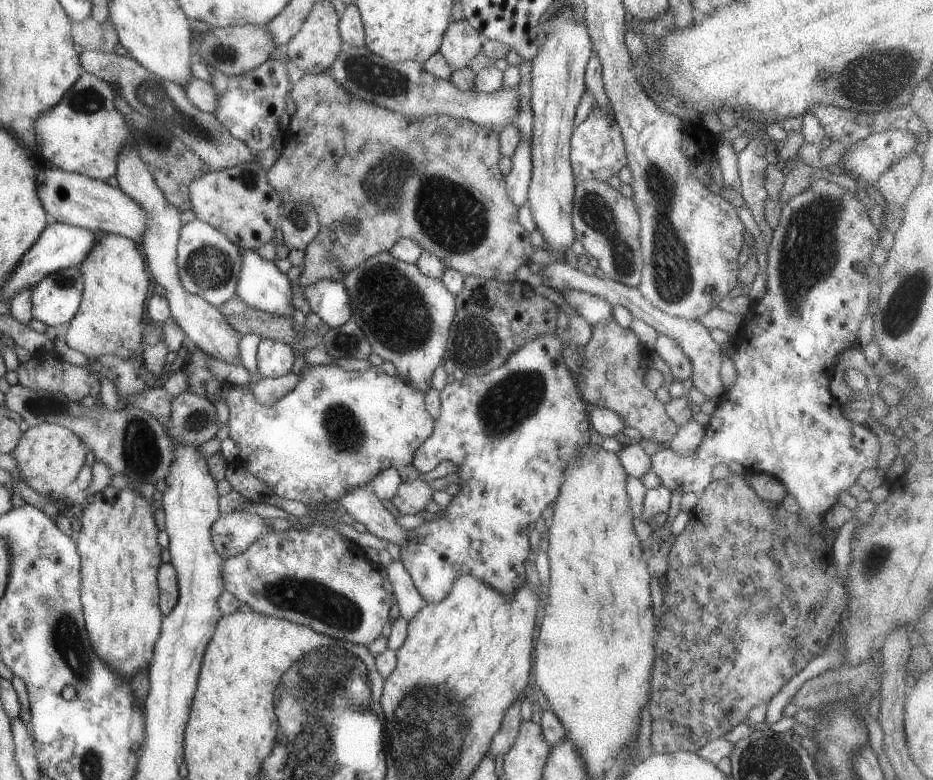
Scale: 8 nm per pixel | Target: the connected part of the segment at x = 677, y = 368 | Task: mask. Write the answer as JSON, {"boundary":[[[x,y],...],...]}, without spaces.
{"boundary":[[[658,334],[654,350],[670,366],[676,381],[682,383],[684,380],[691,379],[693,376],[693,365],[689,356],[683,352],[680,344],[674,338],[666,334]]]}

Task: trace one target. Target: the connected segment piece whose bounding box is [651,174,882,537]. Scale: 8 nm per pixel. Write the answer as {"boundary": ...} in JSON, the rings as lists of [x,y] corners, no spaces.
{"boundary":[[[823,174],[815,177],[811,186],[794,196],[783,208],[782,216],[780,216],[780,224],[772,234],[772,243],[768,246],[768,269],[766,275],[765,292],[758,298],[758,302],[754,302],[754,308],[758,311],[755,316],[747,318],[744,324],[744,330],[740,330],[740,342],[744,342],[744,346],[734,346],[736,358],[731,358],[732,362],[736,362],[736,370],[753,370],[754,374],[736,374],[737,378],[744,378],[744,382],[748,386],[732,386],[726,394],[726,400],[718,403],[713,414],[710,415],[710,422],[706,425],[704,439],[700,447],[690,454],[690,456],[682,457],[672,453],[672,450],[666,448],[659,450],[657,454],[651,457],[651,469],[660,477],[662,485],[665,485],[670,491],[678,491],[682,493],[686,499],[686,503],[692,501],[696,496],[702,494],[711,482],[711,473],[714,466],[719,463],[733,464],[738,469],[742,468],[750,474],[766,474],[780,480],[783,486],[786,486],[788,493],[798,501],[800,510],[797,515],[801,522],[810,530],[814,531],[820,537],[826,535],[830,528],[825,524],[825,515],[830,511],[840,500],[840,494],[848,491],[849,488],[857,483],[858,476],[867,469],[877,467],[877,460],[881,449],[882,438],[872,432],[867,426],[854,424],[852,420],[847,419],[843,411],[836,406],[834,396],[830,394],[830,381],[835,374],[835,359],[838,354],[844,350],[853,347],[857,344],[857,333],[860,329],[861,322],[870,311],[872,306],[872,292],[875,289],[875,282],[867,276],[865,269],[872,263],[871,257],[874,250],[879,246],[881,240],[880,228],[872,224],[872,220],[868,218],[866,208],[860,204],[860,200],[856,200],[856,194],[851,194],[844,187],[833,184],[826,180]]]}

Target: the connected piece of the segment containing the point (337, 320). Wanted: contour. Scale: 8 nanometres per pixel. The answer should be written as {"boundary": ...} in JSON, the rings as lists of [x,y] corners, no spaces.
{"boundary":[[[324,279],[303,290],[303,298],[310,311],[330,329],[343,326],[351,318],[348,292],[340,281]]]}

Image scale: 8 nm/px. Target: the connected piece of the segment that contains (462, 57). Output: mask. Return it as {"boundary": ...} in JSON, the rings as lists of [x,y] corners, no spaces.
{"boundary":[[[452,19],[439,52],[444,56],[452,70],[466,67],[481,52],[484,38],[468,22],[467,19]]]}

